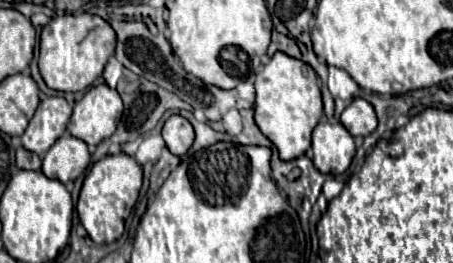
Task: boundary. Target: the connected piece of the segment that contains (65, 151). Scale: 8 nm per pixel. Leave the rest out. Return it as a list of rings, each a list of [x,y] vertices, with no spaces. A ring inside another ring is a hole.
[[[63,133],[45,153],[41,171],[49,179],[59,179],[61,183],[67,183],[81,177],[89,167],[89,161],[91,155],[85,141],[73,137],[71,133]]]

